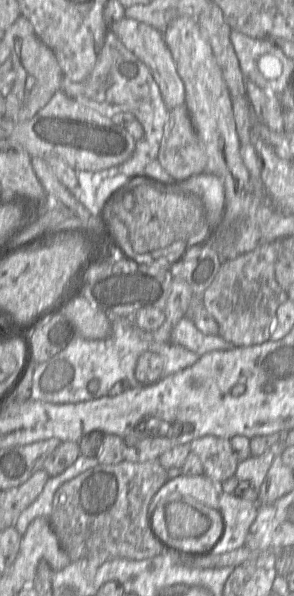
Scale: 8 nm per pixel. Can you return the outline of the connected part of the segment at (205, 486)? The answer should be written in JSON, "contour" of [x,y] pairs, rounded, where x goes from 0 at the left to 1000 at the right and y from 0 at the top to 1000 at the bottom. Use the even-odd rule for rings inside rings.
{"contour":[[[616,795],[582,805],[568,805],[531,827],[507,852],[517,864],[537,844],[582,827],[643,831],[670,841],[748,857],[741,814],[728,812],[697,797],[636,799]]]}

